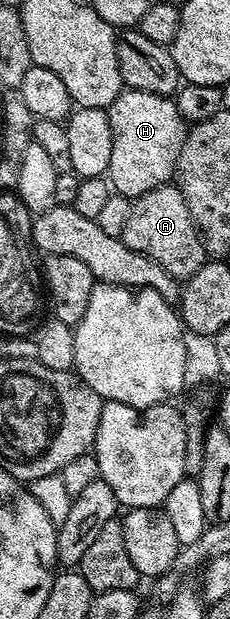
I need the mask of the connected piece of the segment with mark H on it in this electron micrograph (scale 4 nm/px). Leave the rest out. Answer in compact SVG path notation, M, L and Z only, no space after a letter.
M126 89L110 106L110 130L112 131L112 159L108 170L110 188L128 198L139 197L156 187L167 184L175 176L178 156L188 129L184 124L177 104L170 97Z

